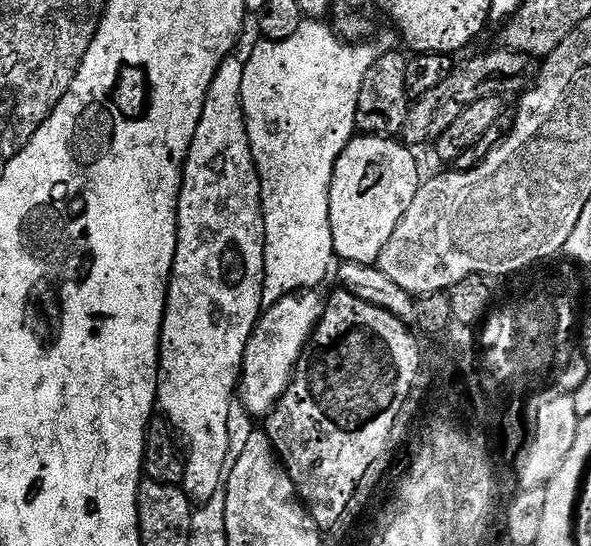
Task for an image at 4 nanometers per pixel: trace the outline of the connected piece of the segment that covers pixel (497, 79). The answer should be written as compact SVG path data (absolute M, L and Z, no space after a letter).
M500 48L493 49L490 53L481 53L470 61L458 60L447 79L439 83L439 87L416 98L407 111L407 119L399 134L400 140L409 147L425 145L428 141L430 144L439 135L443 135L443 131L447 131L447 127L451 127L451 123L455 123L455 119L459 119L459 115L463 115L463 111L471 107L471 103L488 97L505 99L508 98L508 93L524 93L535 80L534 58L527 53L520 53L518 49Z

